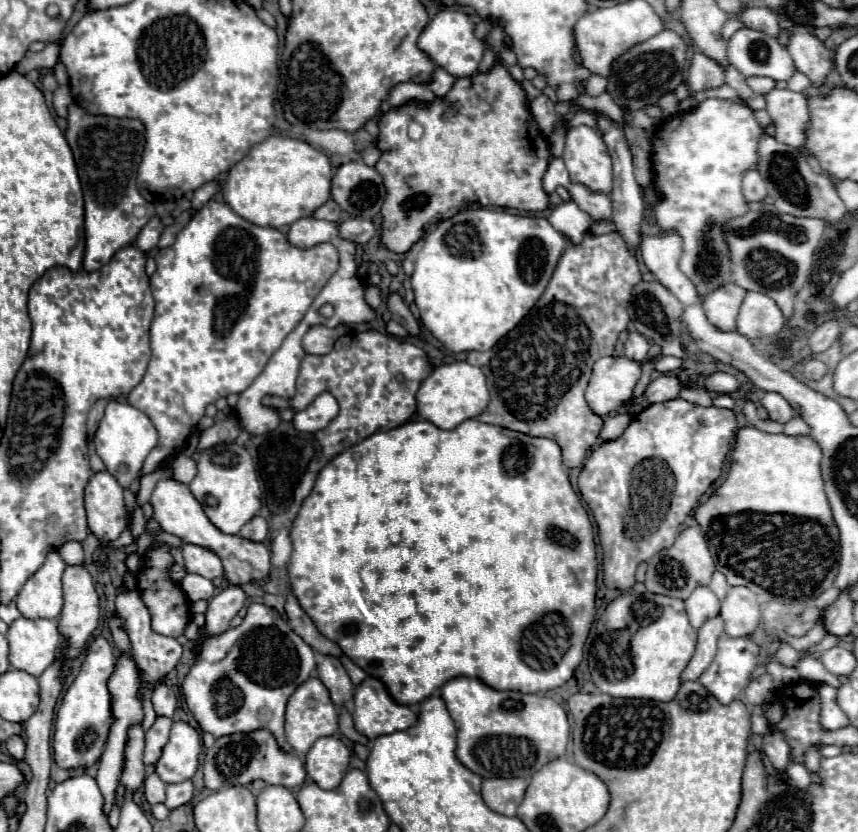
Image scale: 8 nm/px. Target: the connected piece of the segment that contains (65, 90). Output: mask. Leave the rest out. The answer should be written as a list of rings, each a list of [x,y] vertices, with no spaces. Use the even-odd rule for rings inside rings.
[[[59,86],[53,94],[53,106],[57,110],[59,116],[65,118],[65,112],[67,112],[67,106],[73,102],[73,96],[71,96],[71,90],[69,86]]]

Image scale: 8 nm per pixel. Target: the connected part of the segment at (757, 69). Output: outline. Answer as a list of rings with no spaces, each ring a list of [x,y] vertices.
[[[741,28],[729,38],[727,56],[743,76],[789,80],[797,72],[785,46],[781,46],[775,38],[751,28]]]

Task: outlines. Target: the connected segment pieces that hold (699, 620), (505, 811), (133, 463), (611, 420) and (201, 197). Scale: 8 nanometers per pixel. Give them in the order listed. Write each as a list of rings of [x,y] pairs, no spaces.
[[[699,586],[691,594],[691,598],[687,598],[685,608],[687,608],[691,626],[699,628],[705,620],[715,618],[719,614],[719,598],[707,586]]]
[[[485,778],[483,780],[483,800],[487,806],[503,816],[515,816],[527,790],[525,778]]]
[[[109,400],[105,406],[105,414],[101,418],[101,424],[95,434],[95,450],[101,456],[101,460],[107,466],[107,472],[117,478],[117,482],[125,488],[125,502],[127,502],[127,514],[133,514],[135,510],[135,496],[127,490],[127,486],[135,480],[135,474],[139,474],[147,454],[157,446],[157,430],[147,414],[133,408],[131,404],[123,404],[117,400]]]
[[[617,414],[617,416],[609,416],[605,418],[605,424],[599,432],[599,436],[603,440],[615,440],[623,434],[623,430],[627,428],[627,424],[631,422],[631,416],[629,414]]]
[[[209,182],[207,186],[201,186],[199,190],[195,190],[195,196],[193,196],[193,200],[191,200],[191,206],[195,208],[195,210],[199,210],[205,202],[209,202],[215,194],[219,192],[219,184],[215,184],[215,182]]]

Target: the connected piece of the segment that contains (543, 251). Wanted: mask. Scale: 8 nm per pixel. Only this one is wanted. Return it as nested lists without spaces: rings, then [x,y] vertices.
[[[467,208],[449,220],[437,224],[425,238],[415,260],[411,286],[423,326],[451,352],[485,352],[495,346],[503,334],[513,330],[521,318],[535,306],[565,250],[563,236],[545,220],[517,216],[505,210]]]

